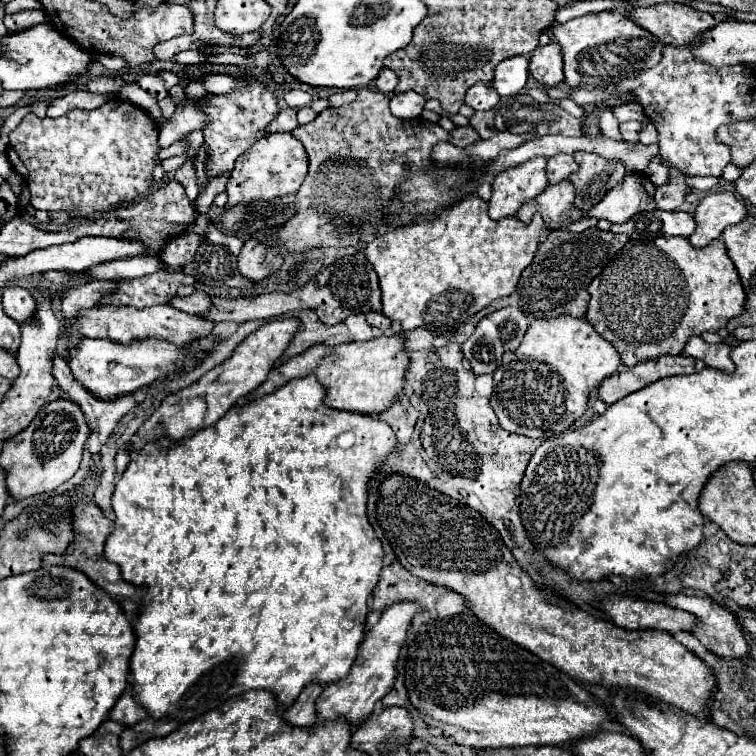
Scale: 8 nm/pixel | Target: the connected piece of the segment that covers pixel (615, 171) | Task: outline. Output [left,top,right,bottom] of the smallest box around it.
[569,151,625,211]

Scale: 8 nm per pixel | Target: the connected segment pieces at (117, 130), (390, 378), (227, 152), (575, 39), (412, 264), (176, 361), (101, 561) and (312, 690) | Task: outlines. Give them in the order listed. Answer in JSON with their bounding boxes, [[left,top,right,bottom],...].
[[7,99,159,217],[249,333,409,413],[203,77,279,177],[555,11,663,89],[365,193,543,335],[69,339,203,399],[63,503,145,599],[283,685,323,727]]

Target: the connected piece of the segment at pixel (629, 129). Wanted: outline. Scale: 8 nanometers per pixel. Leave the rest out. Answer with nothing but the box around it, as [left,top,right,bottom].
[619,121,641,139]

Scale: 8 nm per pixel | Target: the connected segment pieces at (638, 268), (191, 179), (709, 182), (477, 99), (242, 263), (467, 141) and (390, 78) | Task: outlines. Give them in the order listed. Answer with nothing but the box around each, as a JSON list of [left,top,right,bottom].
[[585,237,745,367],[163,163,199,201],[687,177,719,191],[465,83,499,111],[237,239,283,281],[451,125,479,147],[375,67,399,95]]

